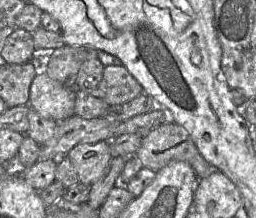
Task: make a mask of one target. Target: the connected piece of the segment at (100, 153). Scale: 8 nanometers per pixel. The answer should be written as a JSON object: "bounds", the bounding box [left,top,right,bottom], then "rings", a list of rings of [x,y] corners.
{"bounds":[65,141,113,185],"rings":[[[109,141],[77,144],[65,156],[72,162],[79,176],[79,182],[85,185],[97,180],[113,157]]]}

